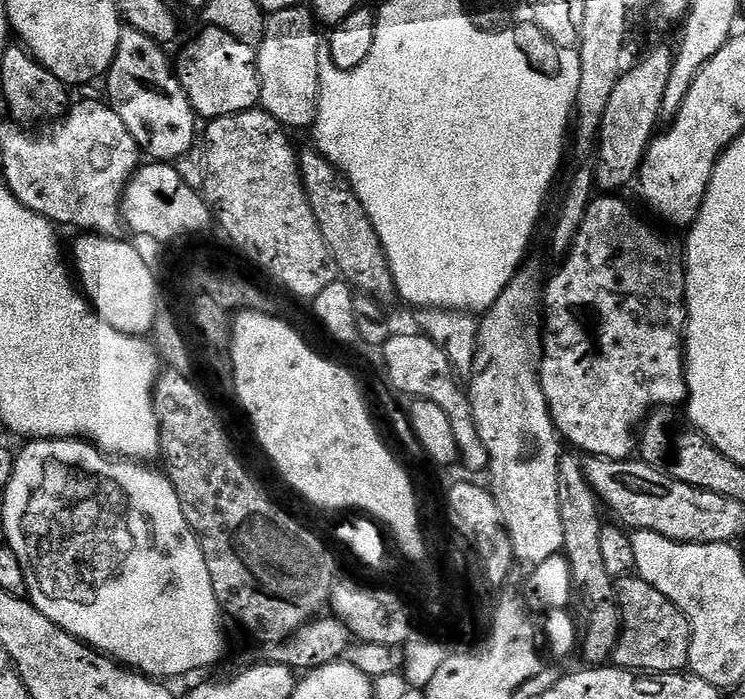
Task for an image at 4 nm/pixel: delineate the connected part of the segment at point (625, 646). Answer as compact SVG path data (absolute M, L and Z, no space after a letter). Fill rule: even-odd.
M635 574L619 577L615 586L621 630L614 653L615 667L627 668L637 674L685 671L688 668L691 627L682 610L660 594L650 582Z

